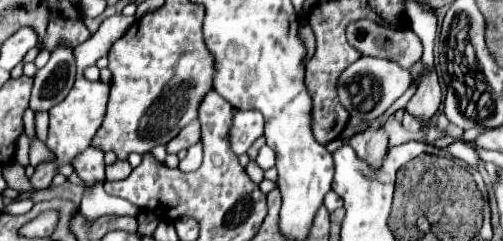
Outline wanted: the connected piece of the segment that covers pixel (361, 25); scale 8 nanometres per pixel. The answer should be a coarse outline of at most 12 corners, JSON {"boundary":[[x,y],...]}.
{"boundary":[[370,20],[346,26],[350,46],[364,56],[412,68],[422,56],[410,30]]}

